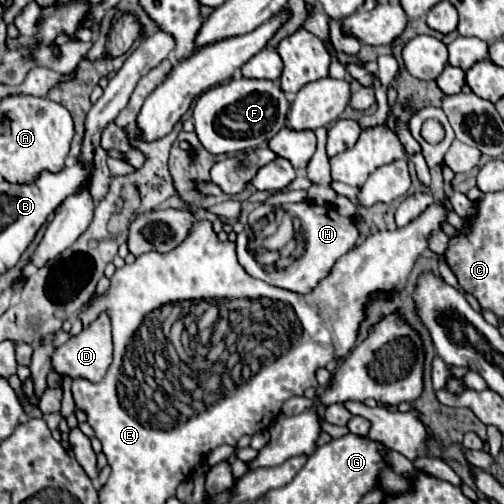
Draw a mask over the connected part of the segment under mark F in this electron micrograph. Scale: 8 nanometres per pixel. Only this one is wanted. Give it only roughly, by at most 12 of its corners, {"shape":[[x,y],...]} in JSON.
{"shape":[[231,79],[193,107],[209,153],[265,145],[287,125],[277,81]]}

